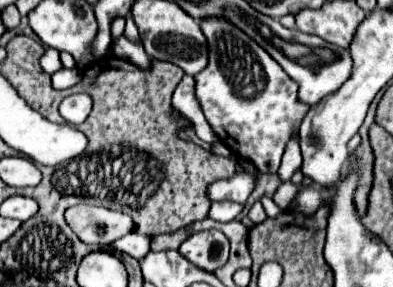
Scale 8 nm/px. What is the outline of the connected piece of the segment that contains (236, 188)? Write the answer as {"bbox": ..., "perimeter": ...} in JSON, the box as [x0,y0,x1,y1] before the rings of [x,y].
{"bbox":[208,166,258,204],"perimeter":[[[248,166],[242,172],[234,174],[232,178],[208,186],[208,196],[210,200],[234,200],[244,204],[252,194],[252,190],[256,188],[256,180],[258,180],[258,170],[254,166]]]}

